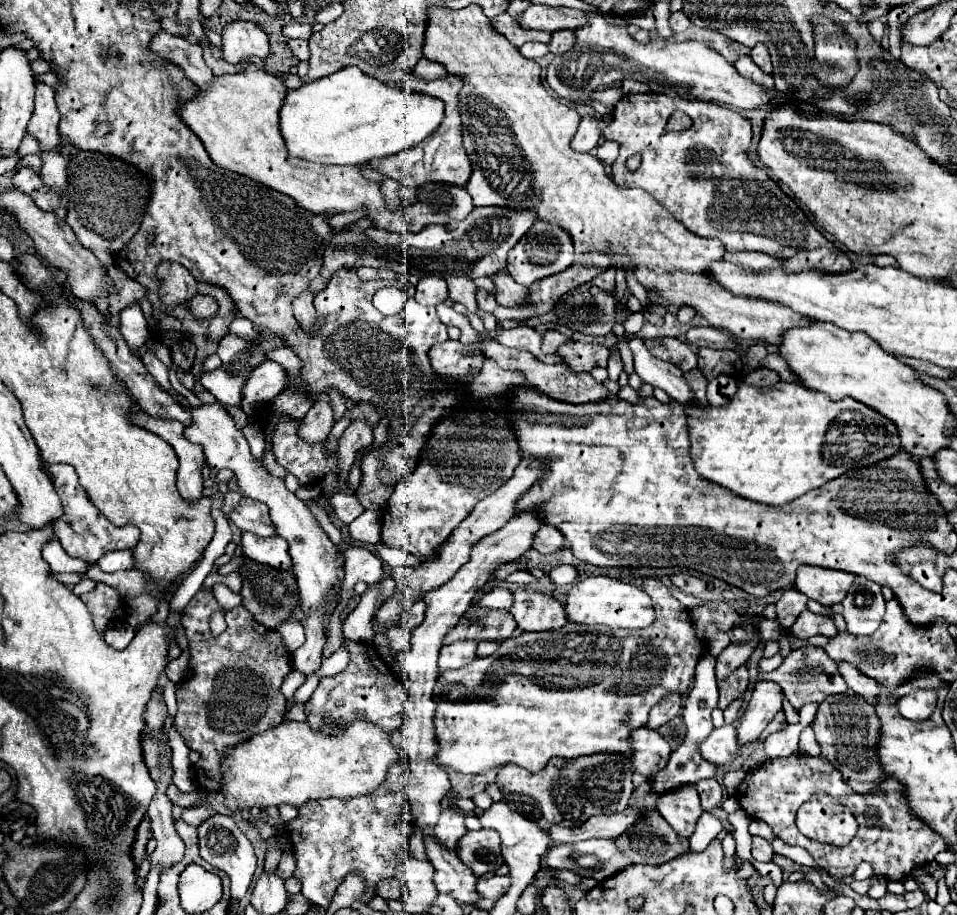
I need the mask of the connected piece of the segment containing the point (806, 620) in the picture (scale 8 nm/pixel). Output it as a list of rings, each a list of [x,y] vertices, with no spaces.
[[[805,610],[799,616],[799,620],[791,626],[791,634],[795,634],[795,638],[799,638],[799,640],[807,640],[811,636],[833,638],[837,634],[837,628],[835,628],[835,622],[831,618],[825,618],[825,616],[819,616],[819,614]]]

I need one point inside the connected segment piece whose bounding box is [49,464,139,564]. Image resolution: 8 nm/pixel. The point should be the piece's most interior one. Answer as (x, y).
(83, 532)

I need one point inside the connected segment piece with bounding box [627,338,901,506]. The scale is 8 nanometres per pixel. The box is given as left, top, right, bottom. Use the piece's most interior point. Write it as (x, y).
(771, 445)

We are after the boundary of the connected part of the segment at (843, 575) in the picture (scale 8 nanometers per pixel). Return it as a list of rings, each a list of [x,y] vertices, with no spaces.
[[[801,566],[797,570],[795,588],[809,600],[817,600],[823,606],[833,606],[847,596],[853,580],[853,574],[841,570],[819,570],[817,566]]]

